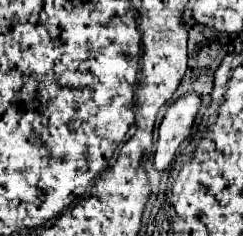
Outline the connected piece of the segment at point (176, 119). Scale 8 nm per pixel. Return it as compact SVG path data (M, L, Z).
M186 94L178 98L172 104L172 108L168 108L160 124L160 138L158 138L156 154L154 154L154 168L158 172L164 172L170 166L180 144L192 134L198 106L200 106L200 96Z

